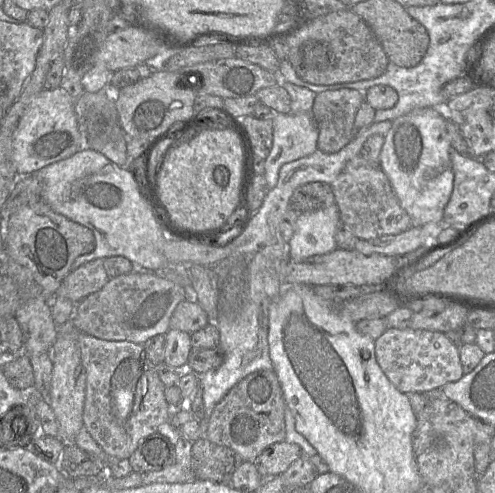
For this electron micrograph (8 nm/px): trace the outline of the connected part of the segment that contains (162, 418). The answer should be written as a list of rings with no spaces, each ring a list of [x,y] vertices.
[[[82,333],[79,336],[79,345],[86,373],[84,426],[109,457],[129,459],[142,439],[156,433],[161,424],[169,422],[172,408],[165,398],[166,387],[141,344],[129,341],[107,341]]]

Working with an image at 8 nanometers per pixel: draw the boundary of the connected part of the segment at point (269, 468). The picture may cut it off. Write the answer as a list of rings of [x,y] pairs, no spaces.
[[[277,442],[267,447],[256,458],[254,464],[262,477],[282,475],[302,454],[303,450],[298,444]]]

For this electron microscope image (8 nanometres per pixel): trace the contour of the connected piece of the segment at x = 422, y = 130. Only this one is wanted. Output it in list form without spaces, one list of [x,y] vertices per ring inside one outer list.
[[[419,108],[394,119],[384,136],[380,168],[387,175],[400,205],[410,216],[411,226],[441,222],[454,181],[451,143],[443,110]]]

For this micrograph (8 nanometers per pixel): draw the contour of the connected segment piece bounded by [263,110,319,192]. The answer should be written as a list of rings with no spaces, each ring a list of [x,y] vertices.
[[[312,110],[311,113],[274,113],[272,148],[264,159],[263,176],[268,192],[276,185],[284,164],[309,156],[318,149],[318,135]]]

